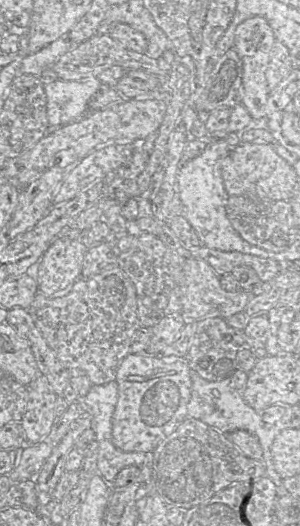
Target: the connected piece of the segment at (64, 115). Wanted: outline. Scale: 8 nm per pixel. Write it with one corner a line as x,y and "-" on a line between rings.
89,78
83,81
63,81
59,79
43,80
47,98
47,118
51,127
60,127
70,124
83,117
88,111
88,104
102,83
98,78

